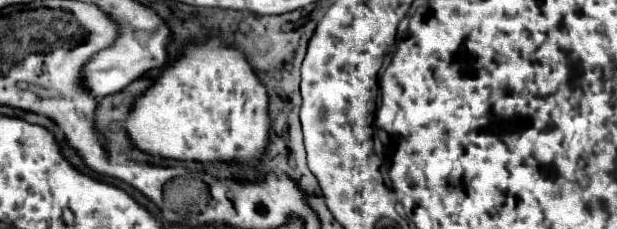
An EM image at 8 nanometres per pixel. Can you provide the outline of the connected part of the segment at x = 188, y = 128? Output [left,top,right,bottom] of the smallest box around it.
[127,39,271,161]

